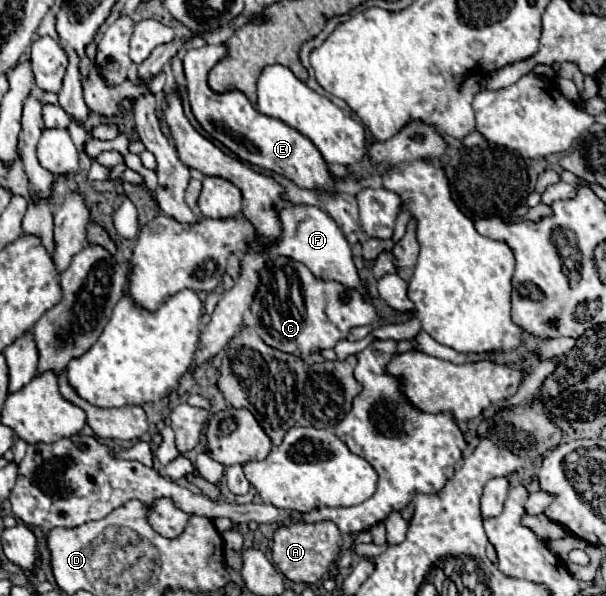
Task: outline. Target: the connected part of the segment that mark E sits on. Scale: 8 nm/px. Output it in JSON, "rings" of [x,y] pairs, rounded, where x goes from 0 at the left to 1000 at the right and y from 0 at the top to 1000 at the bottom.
{"rings":[[[366,72],[366,76],[337,76],[330,82],[314,82],[304,96],[310,166],[317,176],[317,190],[323,203],[333,210],[333,216],[343,227],[350,227],[356,237],[373,243],[383,257],[389,257],[396,270],[462,290],[482,300],[495,314],[518,317],[521,310],[548,310],[551,300],[541,287],[541,277],[512,233],[505,233],[472,206],[426,190],[398,153],[388,149],[361,158],[343,146],[343,133],[340,133],[343,119],[373,92],[376,92],[376,79]]]}

